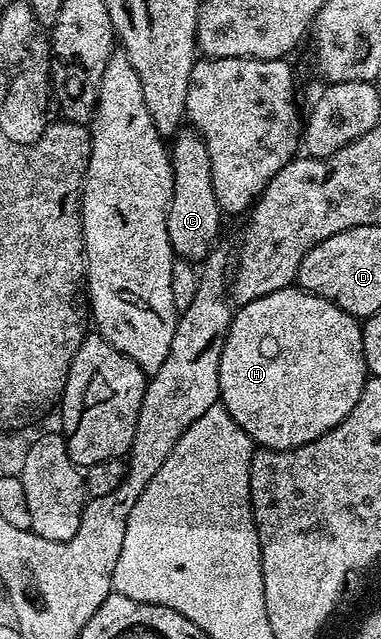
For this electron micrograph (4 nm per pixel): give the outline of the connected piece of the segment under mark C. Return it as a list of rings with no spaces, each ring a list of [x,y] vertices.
[[[191,128],[181,129],[170,142],[172,160],[172,203],[168,206],[166,232],[176,258],[199,264],[217,245],[222,211],[214,196],[214,176],[210,176],[210,152],[202,136]]]

